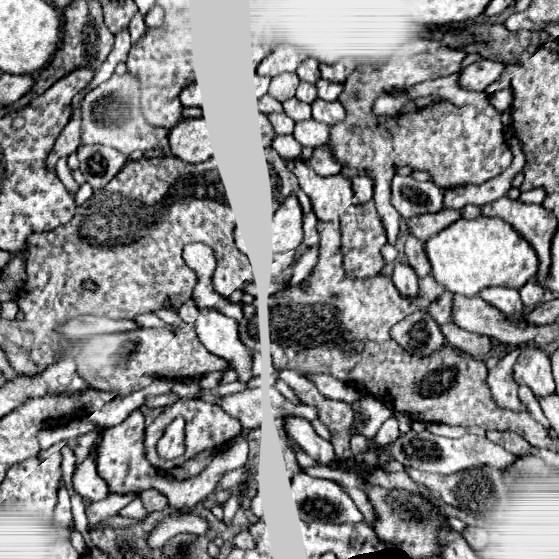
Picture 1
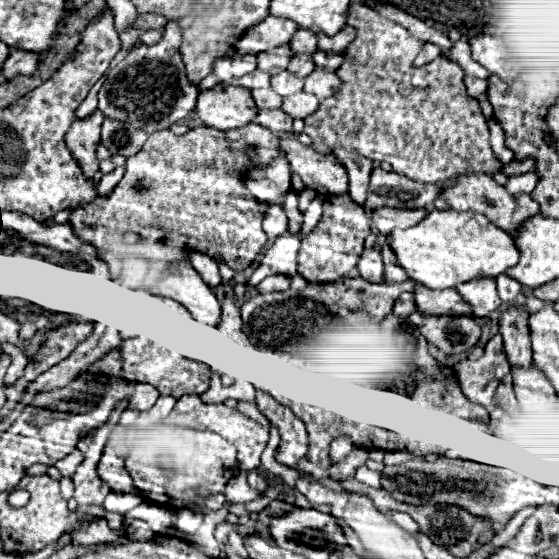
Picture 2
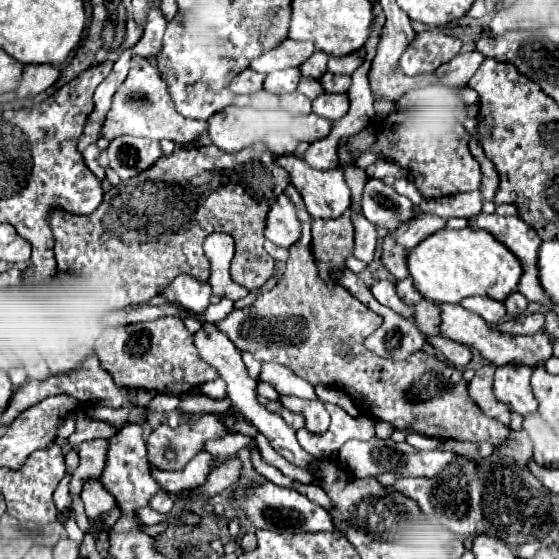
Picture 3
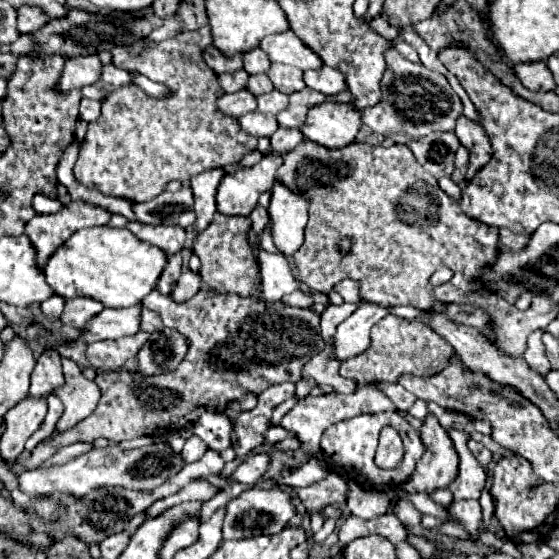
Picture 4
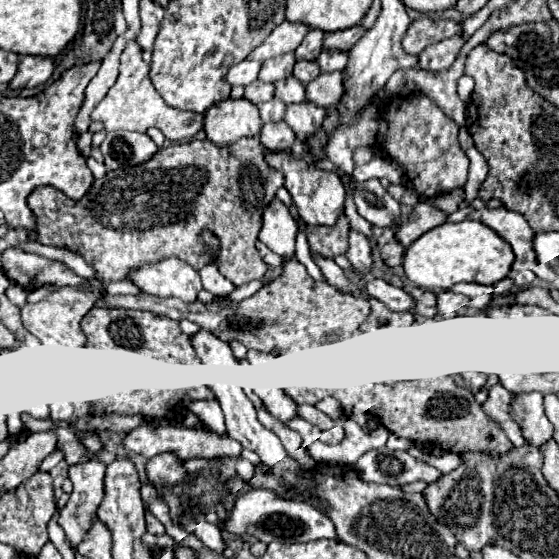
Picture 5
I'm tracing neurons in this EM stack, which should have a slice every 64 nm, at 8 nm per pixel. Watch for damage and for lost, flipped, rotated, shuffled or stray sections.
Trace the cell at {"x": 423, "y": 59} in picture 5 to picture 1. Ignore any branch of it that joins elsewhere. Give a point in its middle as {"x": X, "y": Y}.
{"x": 476, "y": 77}

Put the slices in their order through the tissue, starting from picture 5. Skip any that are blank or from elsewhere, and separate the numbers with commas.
5, 3, 1, 4, 2

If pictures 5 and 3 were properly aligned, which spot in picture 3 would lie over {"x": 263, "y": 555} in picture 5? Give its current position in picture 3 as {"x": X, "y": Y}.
{"x": 253, "y": 544}

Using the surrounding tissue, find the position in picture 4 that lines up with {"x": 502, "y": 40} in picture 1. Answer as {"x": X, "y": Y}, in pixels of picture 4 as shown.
{"x": 73, "y": 35}

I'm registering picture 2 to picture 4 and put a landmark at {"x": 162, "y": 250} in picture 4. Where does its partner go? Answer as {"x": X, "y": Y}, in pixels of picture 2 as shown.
{"x": 402, "y": 232}

